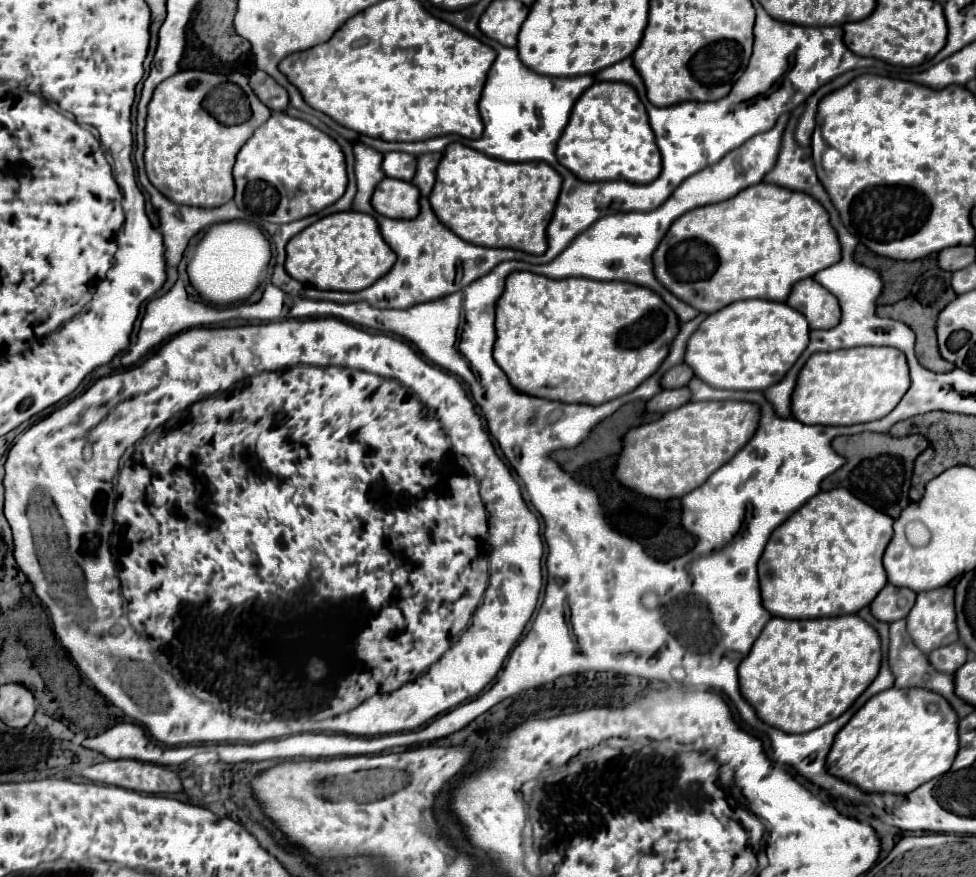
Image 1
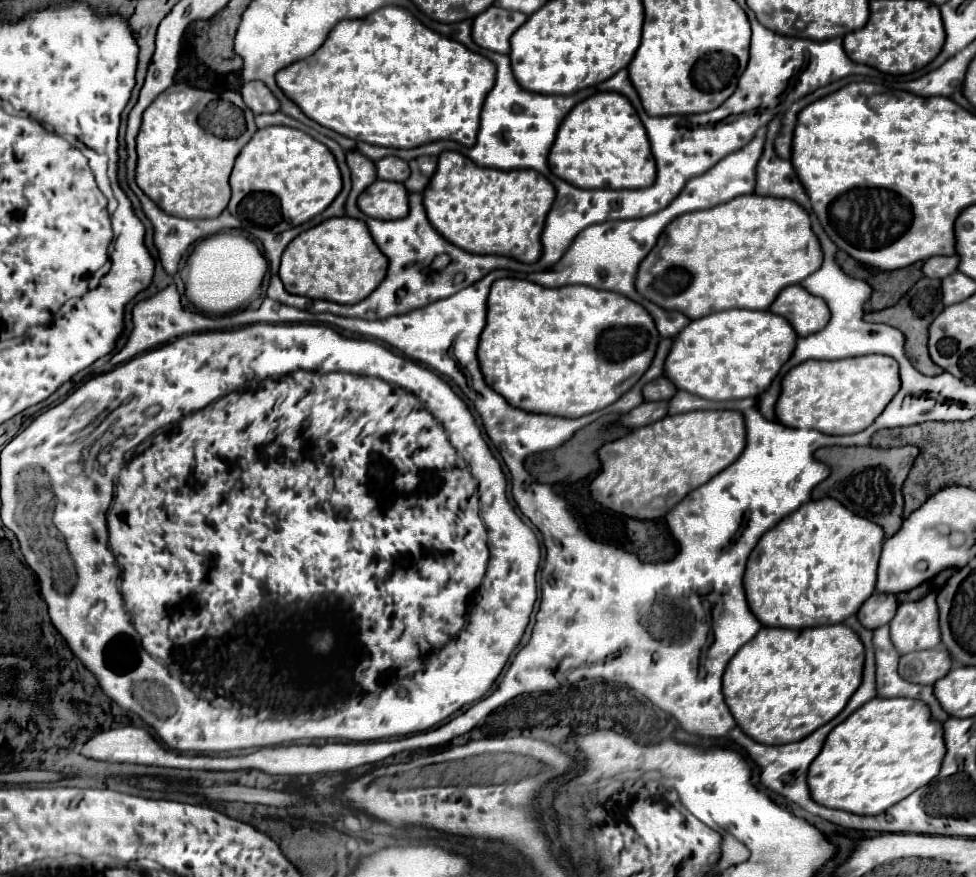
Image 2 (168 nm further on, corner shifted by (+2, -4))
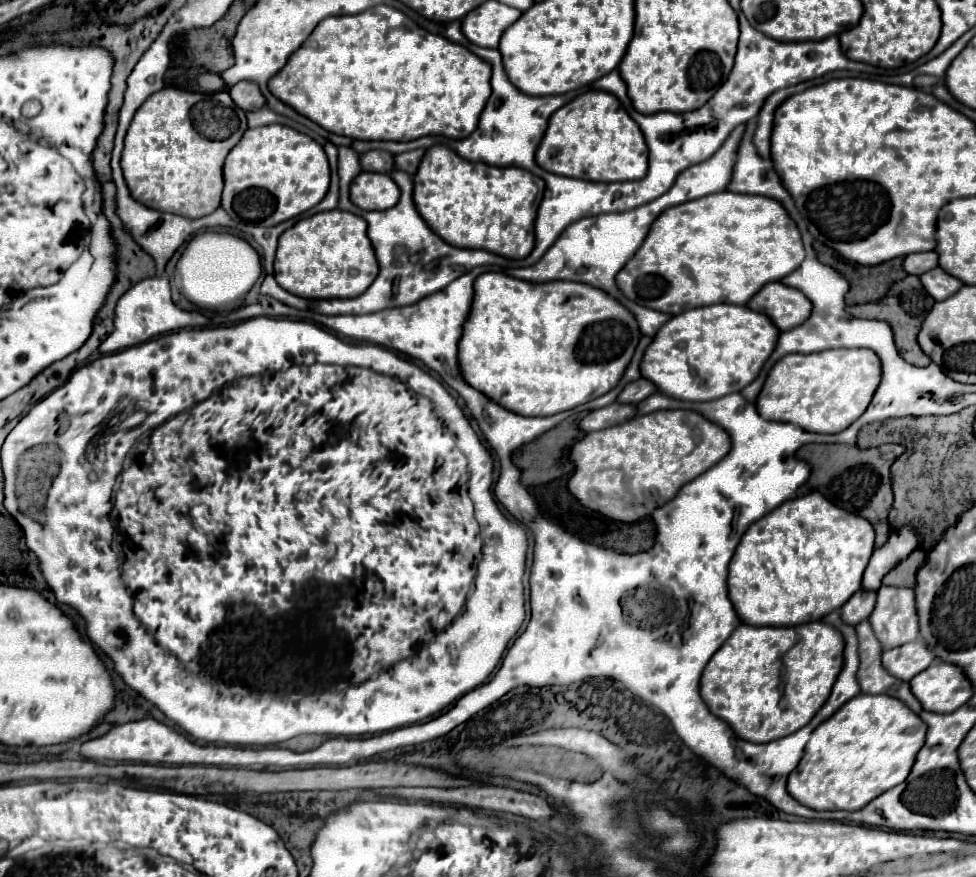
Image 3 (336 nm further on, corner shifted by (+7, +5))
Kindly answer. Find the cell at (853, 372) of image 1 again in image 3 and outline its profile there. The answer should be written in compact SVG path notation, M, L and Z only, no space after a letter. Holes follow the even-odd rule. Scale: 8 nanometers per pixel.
M824 350L814 354L788 354L768 374L756 400L762 418L792 422L808 432L836 434L856 422L868 408L882 380L882 364L874 350Z

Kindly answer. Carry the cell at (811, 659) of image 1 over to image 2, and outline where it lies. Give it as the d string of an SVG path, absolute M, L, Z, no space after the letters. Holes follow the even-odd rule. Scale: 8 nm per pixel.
M823 625L809 629L761 627L759 633L745 643L729 661L723 673L723 697L737 725L763 745L785 745L811 735L847 705L861 685L865 649L861 639L847 625Z

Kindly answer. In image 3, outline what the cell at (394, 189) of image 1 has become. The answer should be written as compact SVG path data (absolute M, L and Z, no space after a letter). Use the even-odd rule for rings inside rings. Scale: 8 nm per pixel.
M360 172L350 186L350 200L362 210L388 210L400 200L400 188L390 174Z

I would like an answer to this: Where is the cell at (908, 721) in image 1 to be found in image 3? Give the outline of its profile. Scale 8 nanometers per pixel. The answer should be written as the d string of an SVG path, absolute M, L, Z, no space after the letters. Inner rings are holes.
M858 694L848 704L844 704L832 718L822 722L806 746L800 764L792 770L788 778L788 792L808 808L816 810L860 810L886 790L898 786L908 778L916 754L924 746L928 726L918 714L914 714L904 702L888 694Z

